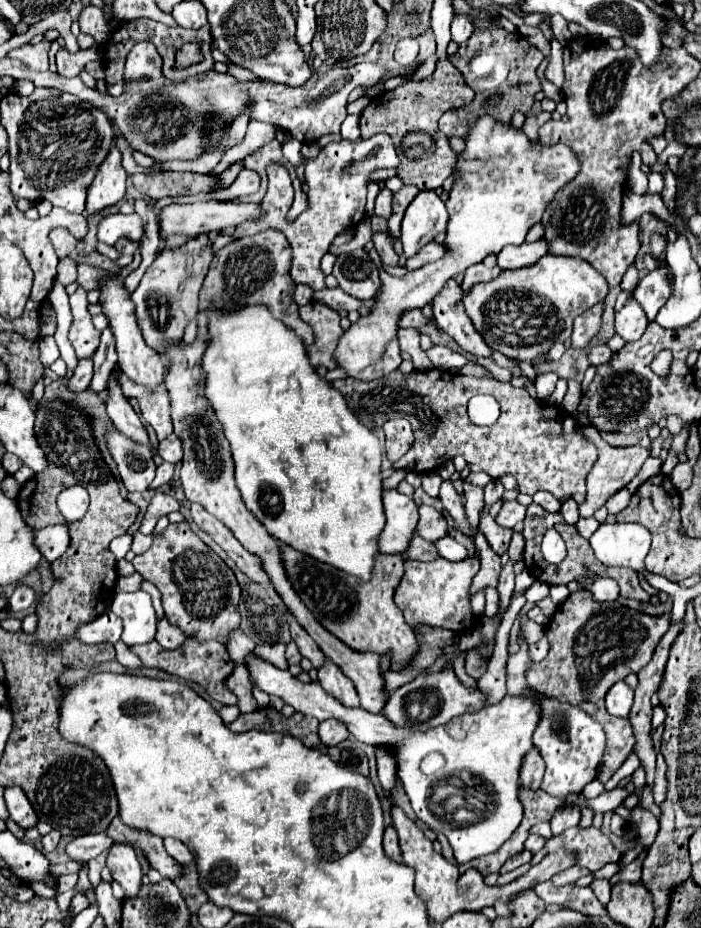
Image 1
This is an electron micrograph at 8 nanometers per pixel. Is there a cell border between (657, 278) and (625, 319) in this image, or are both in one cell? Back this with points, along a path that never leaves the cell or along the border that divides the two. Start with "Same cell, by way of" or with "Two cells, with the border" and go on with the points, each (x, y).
Two cells, with the border (633, 295), (642, 305), (651, 323)

